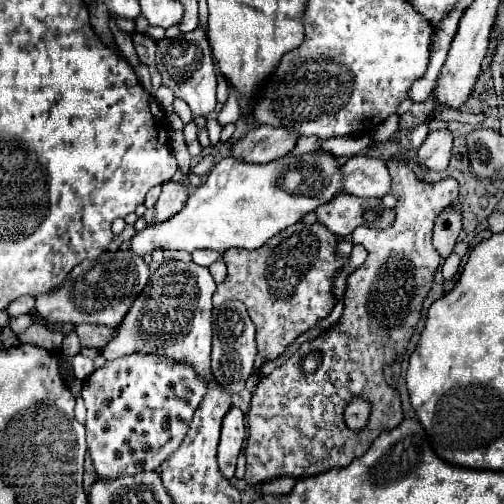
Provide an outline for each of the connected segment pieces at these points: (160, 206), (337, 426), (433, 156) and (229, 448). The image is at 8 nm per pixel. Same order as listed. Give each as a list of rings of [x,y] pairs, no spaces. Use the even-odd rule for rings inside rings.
[[[167,181],[155,205],[155,221],[165,221],[179,213],[189,199],[189,187],[183,181]]]
[[[389,159],[387,161],[389,173],[391,173],[391,195],[397,199],[395,203],[395,219],[385,229],[373,229],[373,227],[357,227],[351,233],[353,243],[361,243],[367,247],[369,257],[367,261],[355,269],[347,279],[347,291],[345,291],[345,311],[337,325],[333,325],[325,335],[319,335],[317,339],[303,343],[285,365],[277,367],[271,375],[263,377],[251,397],[249,405],[249,439],[247,439],[247,473],[245,481],[249,485],[253,483],[265,483],[269,479],[277,477],[311,477],[319,475],[323,471],[329,471],[333,467],[347,467],[353,459],[367,453],[371,443],[379,437],[379,433],[395,429],[403,421],[401,413],[401,399],[399,395],[385,383],[383,379],[383,365],[391,363],[395,355],[403,355],[409,337],[413,335],[413,329],[419,321],[423,299],[427,297],[427,291],[431,289],[433,275],[437,267],[441,265],[441,257],[431,245],[431,229],[433,219],[439,215],[439,211],[449,205],[457,193],[459,183],[453,177],[441,179],[437,183],[425,183],[415,177],[411,167],[407,167],[401,159]],[[337,341],[341,347],[347,347],[345,351],[337,351]],[[319,349],[323,353],[323,363],[319,369],[311,375],[303,375],[299,371],[301,357],[311,351]],[[353,397],[365,397],[371,403],[371,415],[369,423],[361,431],[351,431],[345,425],[345,403],[349,403]]]
[[[447,129],[431,131],[425,139],[425,143],[417,151],[419,165],[431,169],[431,171],[443,171],[449,165],[453,147],[453,135]]]
[[[237,405],[227,411],[223,417],[223,427],[221,427],[221,441],[219,441],[219,469],[221,473],[231,479],[235,475],[235,461],[239,455],[239,449],[245,441],[245,423],[243,423],[243,413]]]

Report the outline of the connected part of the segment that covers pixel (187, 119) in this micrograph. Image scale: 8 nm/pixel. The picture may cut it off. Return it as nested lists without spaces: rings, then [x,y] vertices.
[[[175,98],[173,101],[173,110],[182,120],[184,124],[190,123],[192,119],[192,112],[188,105],[182,99]]]

